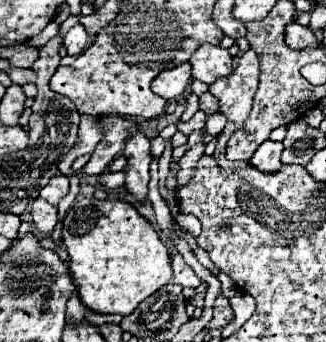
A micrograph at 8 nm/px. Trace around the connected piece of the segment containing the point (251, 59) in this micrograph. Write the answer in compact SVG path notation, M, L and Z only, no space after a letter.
M248 50L246 54L242 54L242 56L238 58L238 66L234 68L234 72L232 72L230 76L218 78L218 80L210 86L210 94L216 96L216 100L220 102L220 110L218 110L218 112L222 112L222 114L226 116L226 120L228 120L226 126L224 126L224 130L218 134L216 152L214 152L214 158L218 160L218 164L220 164L222 168L234 170L234 168L246 168L246 166L250 166L250 162L228 162L226 156L224 156L224 150L226 150L226 142L228 142L230 134L244 124L244 120L248 118L248 114L250 114L250 110L252 110L252 98L254 98L254 94L256 94L258 74L260 74L260 60L258 60L258 56L256 56L254 50Z

